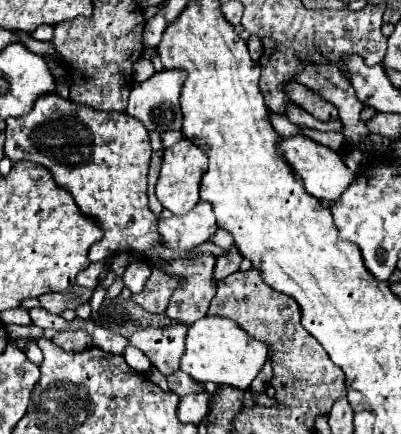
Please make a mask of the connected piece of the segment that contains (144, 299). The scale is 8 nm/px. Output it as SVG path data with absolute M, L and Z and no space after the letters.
M154 269L144 291L132 294L131 300L144 307L150 313L162 313L164 307L168 307L168 299L172 291L180 285L180 279L172 279L164 275L160 269Z

